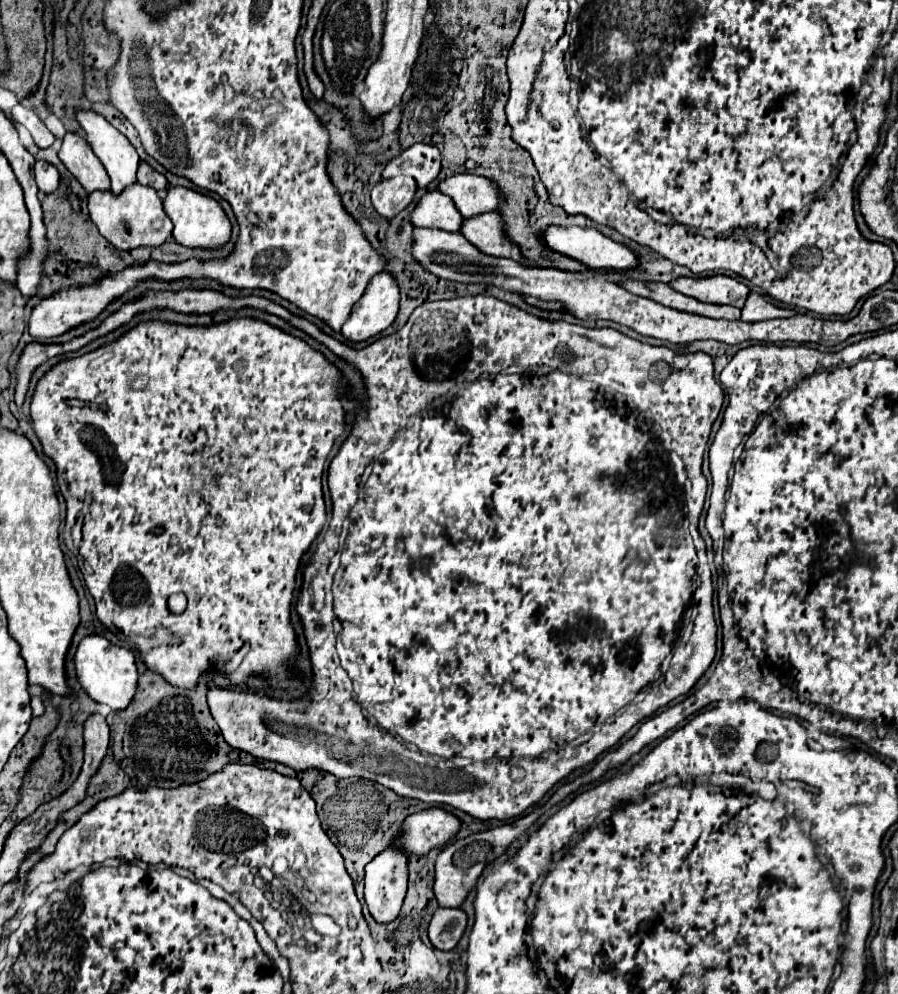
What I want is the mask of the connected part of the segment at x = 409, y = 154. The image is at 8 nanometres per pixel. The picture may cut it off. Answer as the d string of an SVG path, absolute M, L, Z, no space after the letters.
M414 144L386 164L382 178L408 174L416 178L418 188L426 188L430 182L438 178L440 170L442 170L440 150L434 144Z

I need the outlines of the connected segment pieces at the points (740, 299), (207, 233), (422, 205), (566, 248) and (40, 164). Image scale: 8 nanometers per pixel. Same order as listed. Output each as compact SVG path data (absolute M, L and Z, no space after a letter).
M680 276L680 280L672 280L670 284L676 292L682 292L690 298L696 298L700 302L710 304L730 304L736 308L744 306L744 300L750 292L750 288L730 276L704 276L704 278L686 278Z
M168 186L168 192L166 192L162 204L164 204L164 212L170 216L170 220L174 224L172 236L182 246L214 248L214 246L222 246L228 242L230 232L232 232L230 220L228 220L226 212L222 210L222 206L212 196L200 194L198 190L184 188L184 186Z
M434 190L422 196L418 206L412 212L412 224L420 228L440 228L446 232L460 232L464 218L456 212L456 204L448 200L442 192Z
M548 226L542 232L542 240L550 250L562 252L570 258L582 260L588 268L610 268L610 270L626 270L636 266L636 256L630 248L606 238L602 232L594 230L594 228L562 228L562 226Z
M38 160L36 162L36 182L44 194L52 194L60 186L60 172L52 164Z

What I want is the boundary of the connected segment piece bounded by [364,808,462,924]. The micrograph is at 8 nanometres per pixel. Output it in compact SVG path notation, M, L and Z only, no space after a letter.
M426 808L426 810L406 816L406 820L402 824L402 832L396 838L396 844L392 844L392 848L384 848L384 852L380 852L380 856L374 856L364 868L366 870L364 898L366 898L372 918L376 922L388 924L400 914L400 908L402 908L402 902L406 896L410 858L426 856L432 848L440 848L440 846L448 844L458 834L460 826L462 826L462 820L442 808Z

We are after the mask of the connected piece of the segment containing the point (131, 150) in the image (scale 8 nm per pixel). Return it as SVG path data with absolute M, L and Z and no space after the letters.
M80 108L80 112L76 112L76 120L82 128L82 134L86 138L86 142L92 146L94 154L100 158L100 162L104 164L110 180L112 180L112 192L120 194L128 184L136 182L136 168L140 162L140 156L136 152L136 148L130 144L130 140L118 132L102 114L94 112L94 110L84 110Z

